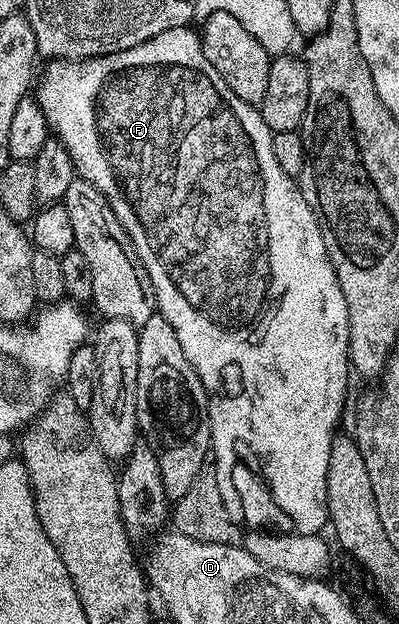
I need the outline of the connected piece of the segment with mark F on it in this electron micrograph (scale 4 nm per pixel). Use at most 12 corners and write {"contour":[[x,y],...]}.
{"contour":[[190,26],[48,62],[241,462],[328,526],[349,309]]}

